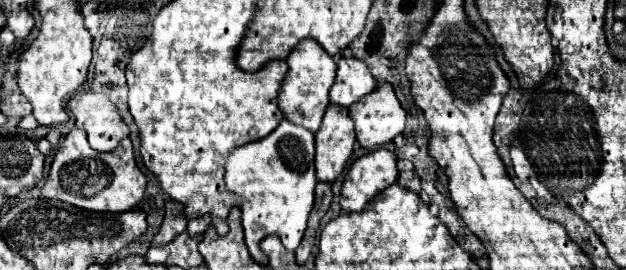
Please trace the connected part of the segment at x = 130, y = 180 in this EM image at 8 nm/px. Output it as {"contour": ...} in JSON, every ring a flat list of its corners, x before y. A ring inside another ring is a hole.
{"contour":[[74,127,58,143,48,179,42,187,42,197,58,199,86,211,124,213,128,209,134,209,142,201,144,191,146,175,136,165,130,137,120,141,120,145,112,153,96,153,88,145,86,133]]}

